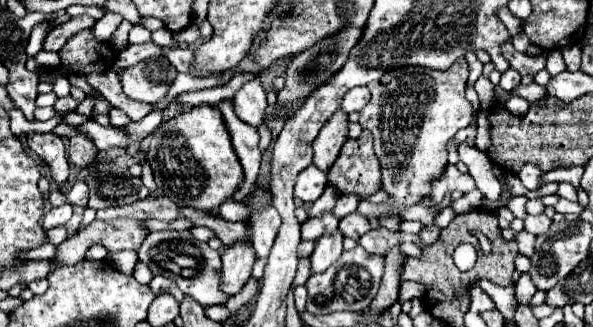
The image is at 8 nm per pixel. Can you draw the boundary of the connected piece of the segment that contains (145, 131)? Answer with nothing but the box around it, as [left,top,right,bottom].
[126,110,162,142]

